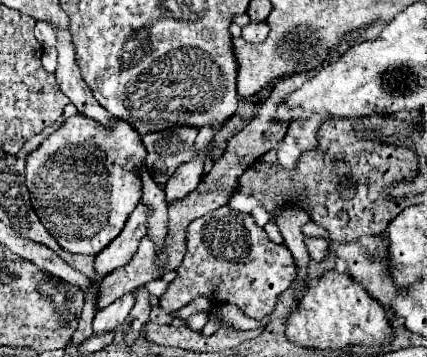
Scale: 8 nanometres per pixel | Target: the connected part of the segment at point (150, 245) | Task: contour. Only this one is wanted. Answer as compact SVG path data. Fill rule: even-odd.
M142 238L138 252L130 260L130 264L110 272L104 276L104 280L98 286L98 298L96 308L106 308L114 300L118 300L126 292L134 292L140 284L146 284L150 280L162 278L166 270L156 266L156 254L154 254L154 242L150 238Z

